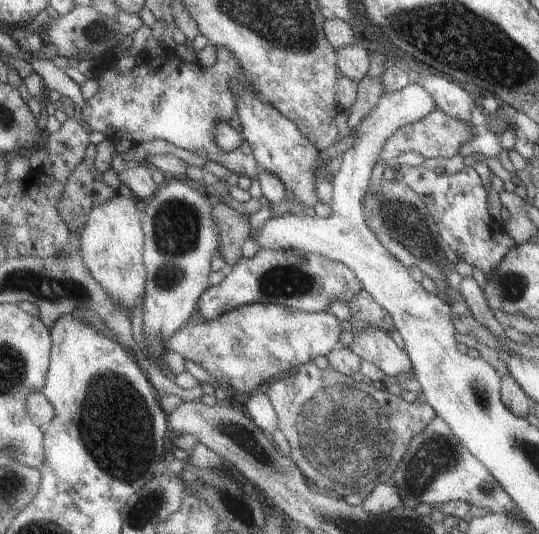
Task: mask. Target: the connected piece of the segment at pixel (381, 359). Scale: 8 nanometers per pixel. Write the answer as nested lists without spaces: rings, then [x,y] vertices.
[[[368,328],[366,332],[362,330],[354,336],[350,348],[361,357],[361,360],[374,364],[386,376],[395,377],[408,373],[410,379],[415,378],[413,363],[407,352],[392,340],[392,336],[386,330]]]

